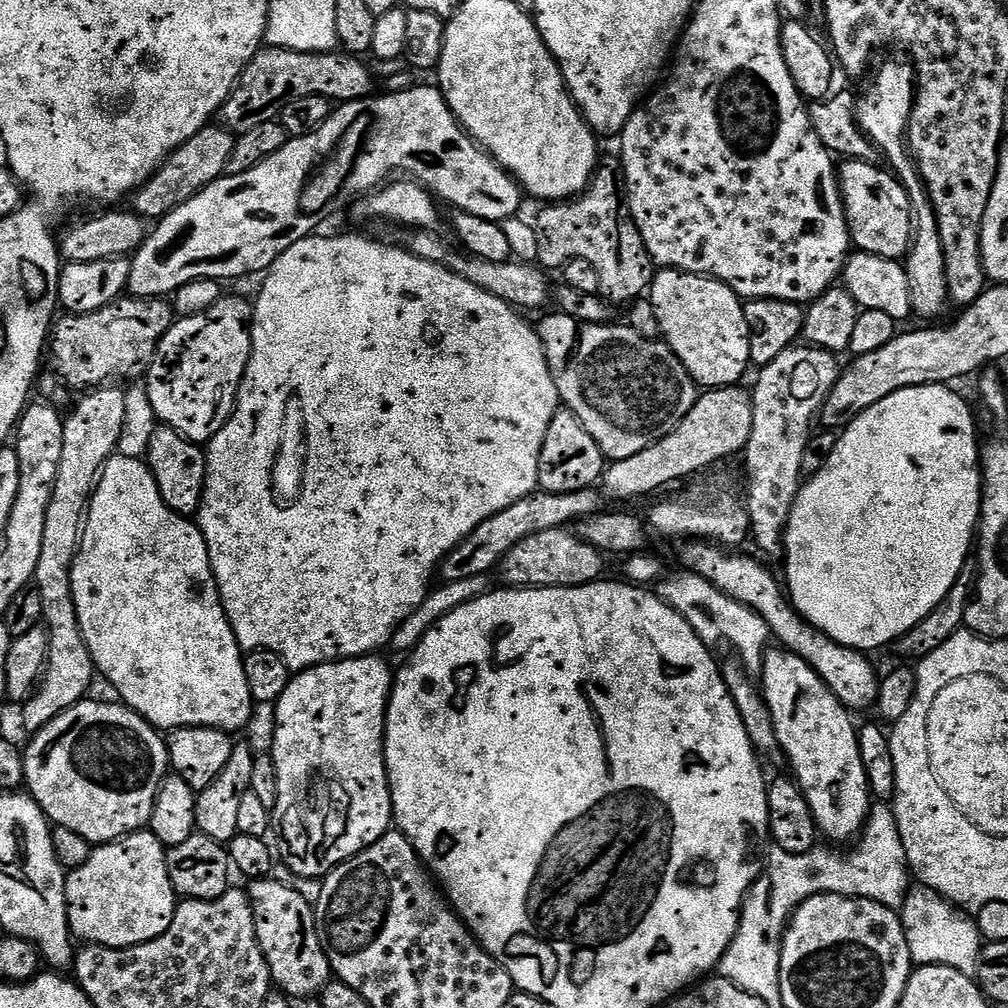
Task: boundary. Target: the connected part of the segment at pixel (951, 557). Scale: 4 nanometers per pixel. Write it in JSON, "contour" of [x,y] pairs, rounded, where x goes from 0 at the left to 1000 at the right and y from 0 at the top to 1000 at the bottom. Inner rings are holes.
{"contour":[[[920,381],[910,385],[891,387],[875,399],[863,403],[854,413],[845,418],[832,430],[832,437],[827,442],[818,461],[812,466],[810,472],[799,475],[794,488],[784,506],[782,524],[778,528],[778,571],[780,589],[784,598],[803,619],[817,627],[826,635],[840,643],[851,647],[865,649],[868,643],[888,640],[894,631],[915,613],[919,613],[942,589],[946,577],[953,574],[956,559],[960,556],[960,547],[965,547],[966,533],[970,528],[972,515],[972,497],[974,495],[974,444],[968,441],[969,414],[964,414],[960,401],[943,384],[935,381]]]}

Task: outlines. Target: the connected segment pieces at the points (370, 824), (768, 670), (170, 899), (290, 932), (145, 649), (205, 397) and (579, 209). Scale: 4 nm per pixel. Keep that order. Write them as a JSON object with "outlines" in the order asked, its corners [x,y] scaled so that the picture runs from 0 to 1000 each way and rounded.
{"outlines":[[[[377,649],[352,651],[350,655],[331,655],[328,659],[315,659],[313,663],[304,663],[293,668],[287,674],[284,685],[272,699],[274,705],[274,727],[270,730],[268,749],[274,757],[274,775],[276,776],[276,792],[272,803],[272,821],[278,824],[276,845],[282,848],[281,860],[287,861],[293,869],[309,869],[320,871],[335,858],[343,856],[348,849],[375,835],[391,817],[389,808],[389,789],[385,779],[385,765],[381,755],[381,711],[385,709],[385,694],[389,690],[391,663],[388,663]]],[[[763,642],[758,648],[758,659],[752,668],[752,675],[756,680],[758,695],[768,712],[768,724],[772,728],[774,742],[781,757],[786,757],[785,765],[798,786],[800,796],[804,796],[804,804],[810,813],[813,828],[821,833],[844,834],[852,830],[861,815],[861,808],[867,794],[861,784],[859,764],[855,760],[855,748],[851,744],[851,722],[848,717],[845,719],[846,707],[837,701],[837,697],[819,682],[815,673],[801,657],[783,647],[781,643]]],[[[150,823],[132,825],[110,837],[92,840],[91,850],[66,866],[67,920],[76,934],[106,940],[128,940],[144,937],[169,919],[177,890],[165,859],[167,846]]],[[[273,871],[249,874],[244,884],[252,903],[254,930],[266,955],[271,977],[288,990],[316,989],[327,974],[330,962],[317,938],[311,898],[306,897],[296,883],[288,883]]],[[[112,451],[103,461],[103,466],[95,477],[95,486],[87,498],[83,514],[83,526],[79,529],[79,544],[71,559],[71,596],[75,602],[83,636],[91,650],[91,657],[95,660],[96,668],[100,672],[104,671],[111,678],[112,685],[120,690],[116,691],[132,706],[143,711],[152,722],[156,724],[218,722],[227,728],[234,728],[237,722],[242,722],[249,716],[252,695],[248,688],[248,681],[244,681],[240,644],[228,621],[226,610],[222,608],[218,586],[210,568],[208,550],[202,532],[198,528],[198,521],[186,512],[178,512],[173,506],[169,506],[169,502],[165,502],[157,486],[157,478],[142,455],[134,456],[131,452],[119,451]]],[[[219,293],[208,308],[195,313],[184,313],[176,316],[171,325],[161,335],[147,364],[147,401],[160,422],[171,425],[181,431],[190,440],[205,441],[213,435],[216,427],[224,423],[234,405],[234,392],[238,390],[238,380],[250,350],[250,307],[238,294]]],[[[614,158],[594,160],[591,174],[587,176],[578,191],[566,198],[548,200],[533,212],[530,225],[534,232],[534,252],[532,258],[535,265],[541,268],[559,267],[569,256],[577,256],[589,263],[595,273],[594,293],[608,303],[626,303],[636,297],[646,287],[649,263],[641,244],[637,240],[637,232],[633,232],[633,224],[627,219],[623,203],[623,178],[619,176],[619,165]]]]}

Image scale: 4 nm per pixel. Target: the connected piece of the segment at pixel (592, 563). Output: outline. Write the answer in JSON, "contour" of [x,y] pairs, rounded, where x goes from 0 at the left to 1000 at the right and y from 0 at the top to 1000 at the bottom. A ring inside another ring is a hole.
{"contour":[[[551,524],[518,534],[496,557],[494,567],[500,570],[499,578],[510,583],[568,583],[596,574],[600,570],[599,556],[596,548],[573,535],[570,527]]]}

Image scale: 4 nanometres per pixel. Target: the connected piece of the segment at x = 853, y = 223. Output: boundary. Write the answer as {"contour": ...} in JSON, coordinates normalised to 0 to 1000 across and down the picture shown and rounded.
{"contour":[[[837,159],[831,167],[833,195],[846,243],[864,254],[896,259],[905,244],[907,219],[901,189],[880,166],[859,159]]]}

